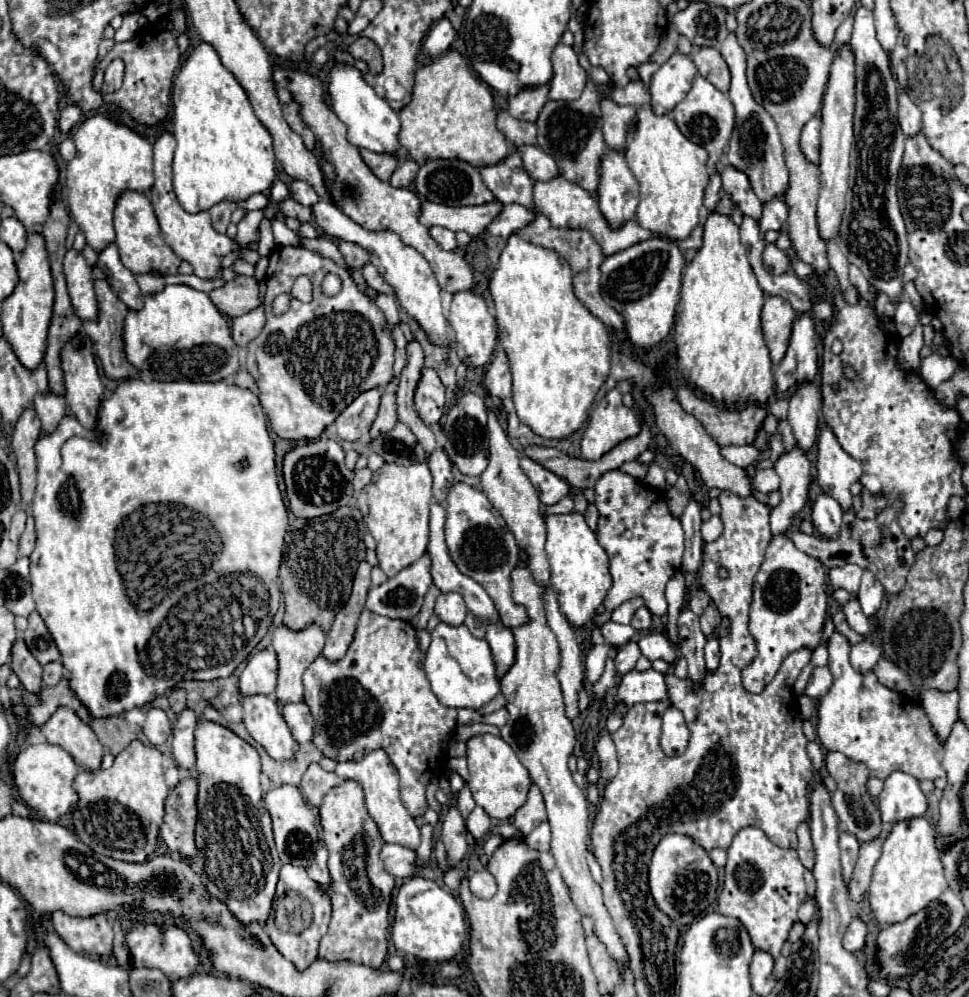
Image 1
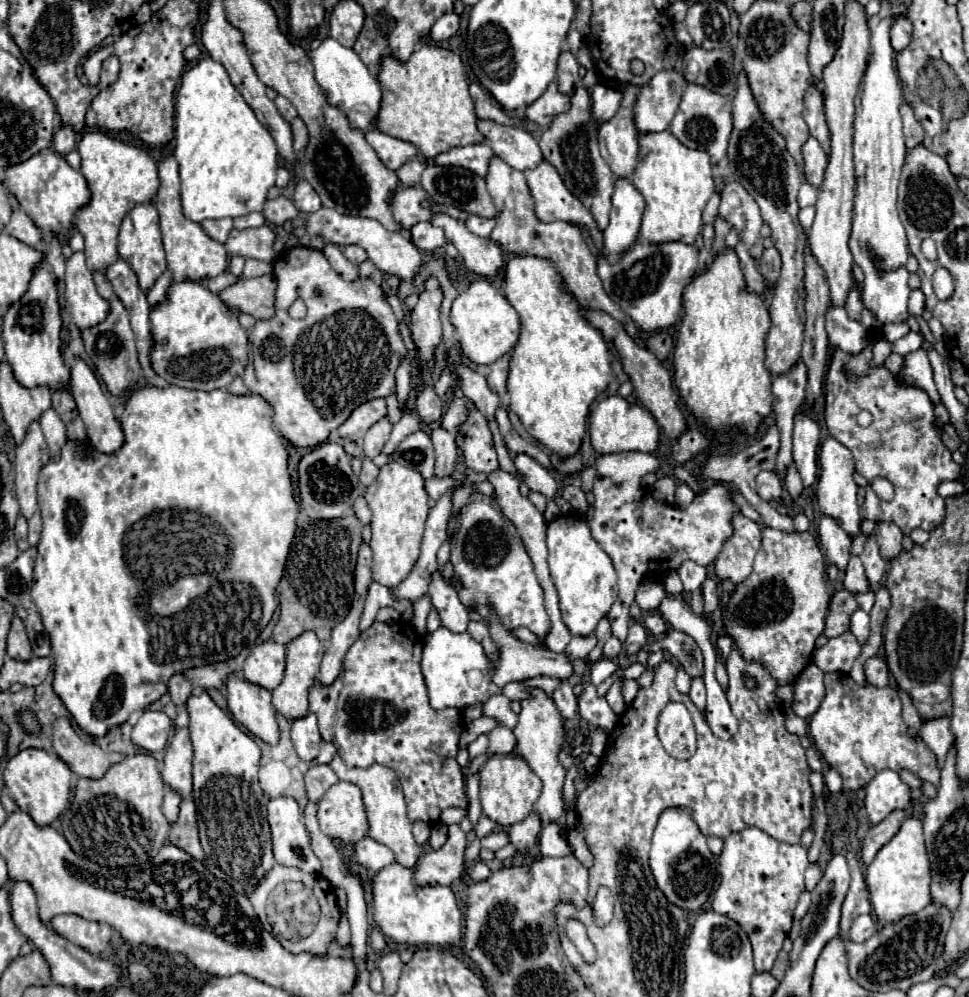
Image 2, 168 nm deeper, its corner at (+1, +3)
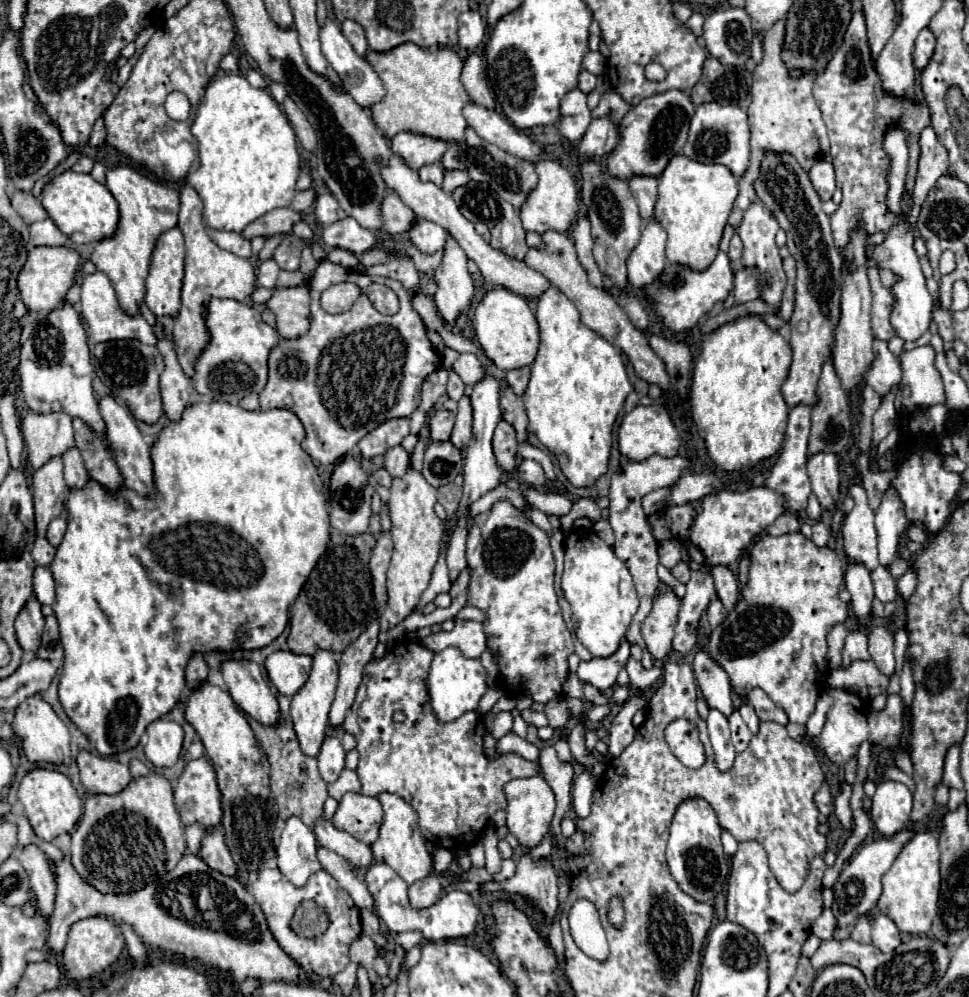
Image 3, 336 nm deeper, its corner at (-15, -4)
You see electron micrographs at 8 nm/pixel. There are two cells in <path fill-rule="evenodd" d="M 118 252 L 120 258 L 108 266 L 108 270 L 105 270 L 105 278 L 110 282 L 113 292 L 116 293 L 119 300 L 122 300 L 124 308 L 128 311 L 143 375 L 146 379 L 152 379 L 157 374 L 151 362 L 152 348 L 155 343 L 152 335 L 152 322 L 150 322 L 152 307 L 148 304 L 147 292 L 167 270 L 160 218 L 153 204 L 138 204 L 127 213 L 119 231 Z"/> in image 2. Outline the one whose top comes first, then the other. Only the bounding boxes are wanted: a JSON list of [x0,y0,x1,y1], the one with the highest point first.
[[118,204,167,292],[105,258,157,379]]

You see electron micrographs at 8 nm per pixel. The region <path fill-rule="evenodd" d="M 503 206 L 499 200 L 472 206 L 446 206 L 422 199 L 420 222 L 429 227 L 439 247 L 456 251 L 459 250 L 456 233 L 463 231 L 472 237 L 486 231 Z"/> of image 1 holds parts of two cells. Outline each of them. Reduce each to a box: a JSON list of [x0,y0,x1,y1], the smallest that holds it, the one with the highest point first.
[[420,199,503,237],[429,226,459,251]]

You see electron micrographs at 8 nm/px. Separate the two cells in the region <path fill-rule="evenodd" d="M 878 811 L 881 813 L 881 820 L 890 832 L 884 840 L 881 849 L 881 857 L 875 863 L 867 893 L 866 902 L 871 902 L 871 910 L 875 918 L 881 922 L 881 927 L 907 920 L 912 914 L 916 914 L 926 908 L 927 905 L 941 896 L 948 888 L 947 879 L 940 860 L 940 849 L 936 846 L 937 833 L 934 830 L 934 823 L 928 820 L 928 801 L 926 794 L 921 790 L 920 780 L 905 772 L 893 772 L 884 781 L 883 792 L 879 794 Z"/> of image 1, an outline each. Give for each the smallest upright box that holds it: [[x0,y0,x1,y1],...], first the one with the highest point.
[[877,771,928,827],[866,816,948,927]]

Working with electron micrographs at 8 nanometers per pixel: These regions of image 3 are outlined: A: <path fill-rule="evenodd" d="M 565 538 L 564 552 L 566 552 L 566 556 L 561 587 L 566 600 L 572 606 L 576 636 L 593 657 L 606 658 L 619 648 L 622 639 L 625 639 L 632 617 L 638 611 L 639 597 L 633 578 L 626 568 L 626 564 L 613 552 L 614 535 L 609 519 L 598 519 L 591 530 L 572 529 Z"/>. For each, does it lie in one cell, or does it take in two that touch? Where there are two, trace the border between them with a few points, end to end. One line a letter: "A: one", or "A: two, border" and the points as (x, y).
A: two, border (592, 529), (602, 538), (612, 547)

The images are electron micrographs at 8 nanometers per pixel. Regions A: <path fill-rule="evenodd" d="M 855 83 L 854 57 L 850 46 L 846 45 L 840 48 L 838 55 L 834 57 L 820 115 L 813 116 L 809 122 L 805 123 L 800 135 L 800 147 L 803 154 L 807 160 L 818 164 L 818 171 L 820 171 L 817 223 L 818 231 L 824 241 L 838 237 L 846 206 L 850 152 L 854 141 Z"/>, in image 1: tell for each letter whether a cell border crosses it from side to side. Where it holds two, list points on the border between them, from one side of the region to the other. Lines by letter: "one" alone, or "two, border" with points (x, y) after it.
A: two, border (820, 115), (819, 139), (818, 163)

